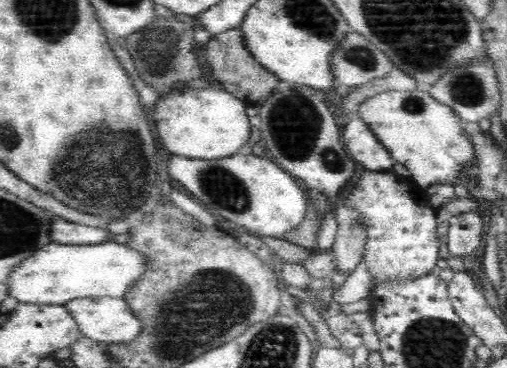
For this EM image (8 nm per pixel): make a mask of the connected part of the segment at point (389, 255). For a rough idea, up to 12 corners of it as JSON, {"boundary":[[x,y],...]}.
{"boundary":[[364,171],[345,201],[367,218],[375,281],[431,271],[439,243],[423,190]]}

